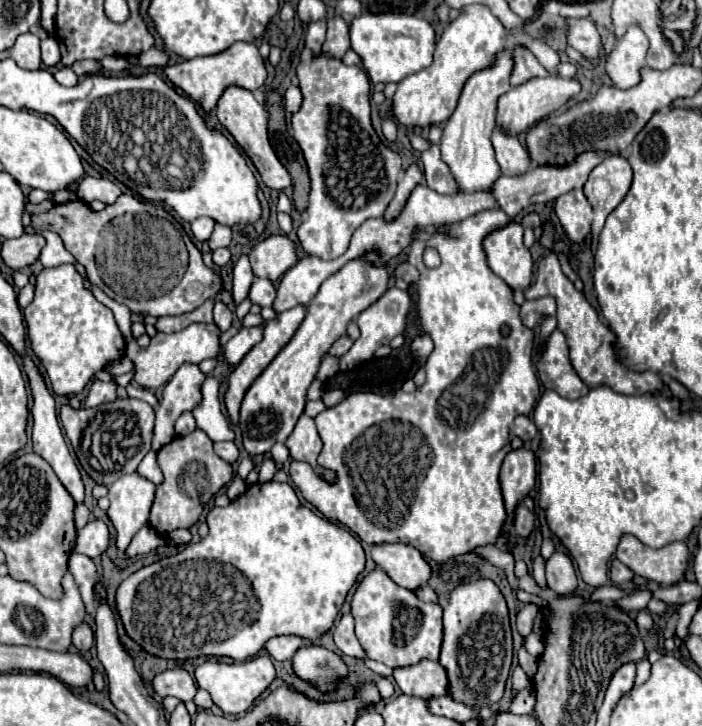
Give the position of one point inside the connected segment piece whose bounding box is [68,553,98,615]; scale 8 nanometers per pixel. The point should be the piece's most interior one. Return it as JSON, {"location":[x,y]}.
{"location":[82,567]}

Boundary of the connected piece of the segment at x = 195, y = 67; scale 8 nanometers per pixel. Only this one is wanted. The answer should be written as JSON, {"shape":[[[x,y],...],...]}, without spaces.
{"shape":[[[242,41],[234,43],[232,47],[228,47],[222,53],[210,55],[210,57],[194,57],[194,59],[180,61],[174,65],[164,65],[162,73],[172,81],[172,85],[180,87],[192,101],[196,101],[206,115],[210,115],[216,109],[220,95],[228,87],[236,85],[236,87],[244,87],[248,91],[256,91],[266,81],[266,67],[258,53],[258,47],[254,43],[242,43]]]}

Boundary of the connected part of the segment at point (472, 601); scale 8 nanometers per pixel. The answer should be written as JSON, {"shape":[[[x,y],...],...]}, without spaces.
{"shape":[[[488,579],[456,587],[444,605],[442,623],[444,637],[438,661],[448,671],[448,695],[476,709],[498,703],[512,665],[512,633],[500,589]]]}

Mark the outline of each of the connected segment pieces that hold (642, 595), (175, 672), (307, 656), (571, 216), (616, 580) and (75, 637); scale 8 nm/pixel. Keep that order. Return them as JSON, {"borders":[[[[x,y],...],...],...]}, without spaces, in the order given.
{"borders":[[[[638,591],[638,593],[626,595],[626,597],[622,597],[622,599],[614,601],[614,603],[622,611],[642,611],[642,609],[646,609],[646,603],[650,601],[650,597],[652,597],[650,591]]],[[[168,669],[168,671],[158,673],[152,679],[152,689],[160,697],[174,695],[174,697],[178,697],[184,703],[190,701],[196,695],[196,691],[198,691],[192,675],[186,669]]],[[[304,645],[292,657],[292,671],[298,679],[312,683],[312,679],[320,679],[320,675],[350,675],[344,659],[320,645]]],[[[572,189],[560,195],[556,199],[554,211],[570,241],[582,241],[590,233],[594,211],[582,189]]],[[[612,559],[612,563],[610,563],[610,579],[612,579],[612,583],[616,587],[628,587],[632,583],[632,579],[634,579],[634,573],[624,563],[620,563],[618,559]]],[[[78,623],[74,627],[74,633],[72,633],[72,643],[76,645],[76,649],[80,651],[88,651],[94,643],[94,633],[92,633],[92,627],[88,623]]]]}

